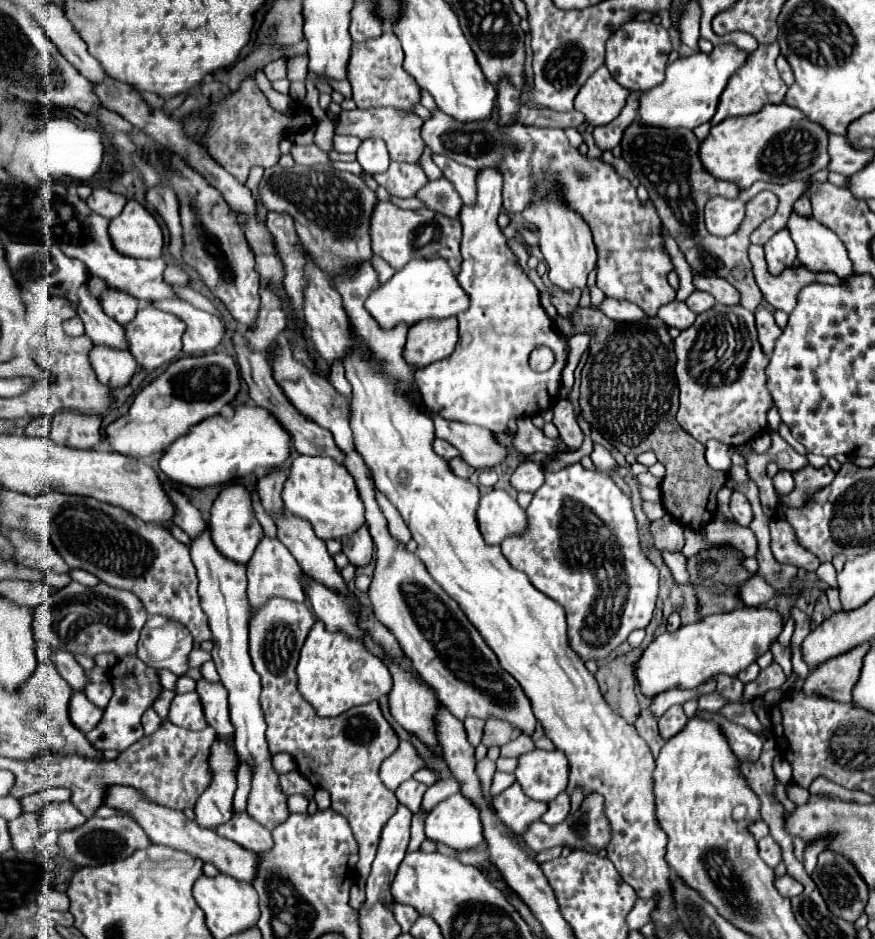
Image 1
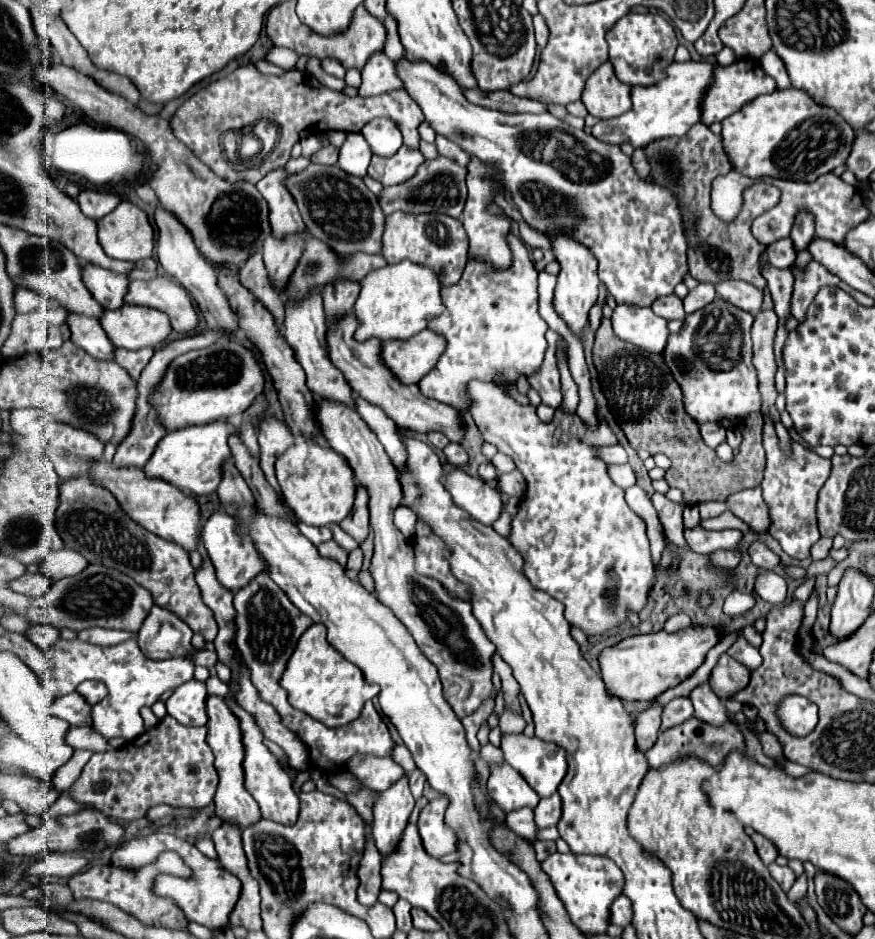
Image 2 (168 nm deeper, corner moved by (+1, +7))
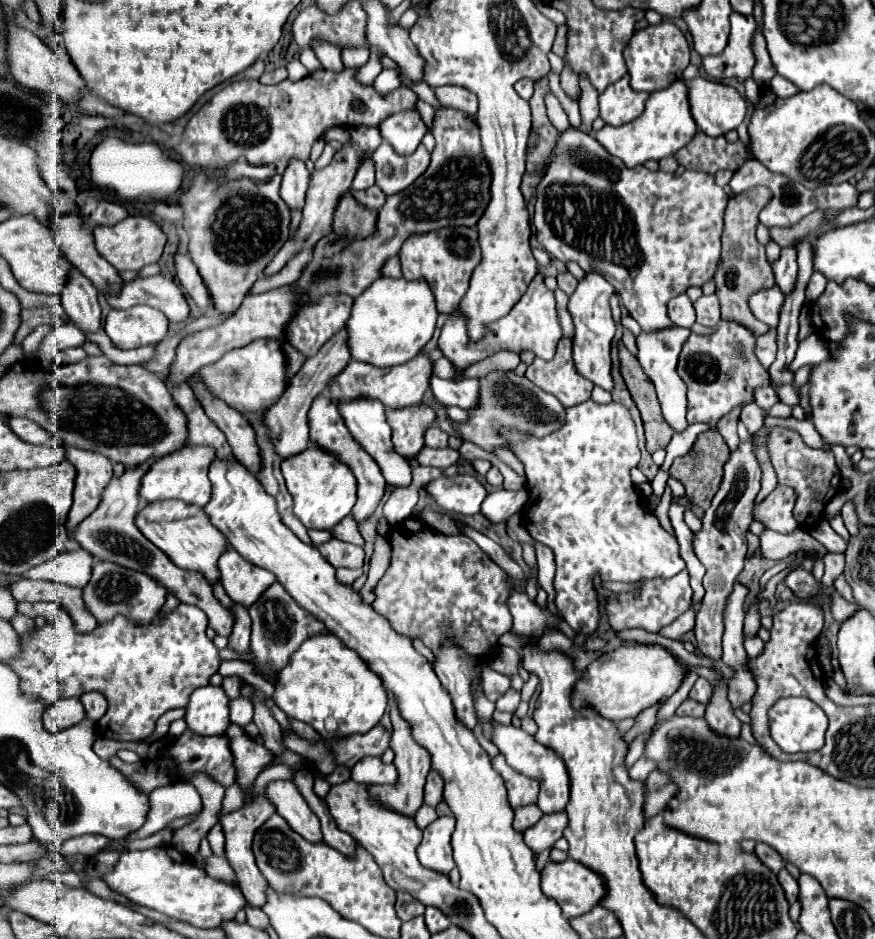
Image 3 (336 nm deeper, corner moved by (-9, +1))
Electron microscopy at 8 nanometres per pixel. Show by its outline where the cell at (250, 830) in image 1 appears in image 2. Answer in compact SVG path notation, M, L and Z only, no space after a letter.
M208 696L206 700L206 708L208 708L208 744L214 752L214 768L220 776L220 784L218 784L218 792L214 796L214 806L216 806L216 814L220 816L220 820L224 822L232 822L236 826L240 826L242 830L248 828L250 824L258 822L260 810L258 804L254 802L254 798L248 794L248 790L244 788L244 770L242 770L242 760L244 760L244 744L240 742L240 722L236 722L236 716L232 714L232 710L228 710L226 702L218 696Z

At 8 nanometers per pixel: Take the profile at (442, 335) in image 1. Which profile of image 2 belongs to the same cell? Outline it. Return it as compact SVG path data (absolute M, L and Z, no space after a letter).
M422 330L408 342L384 342L380 358L400 384L418 384L436 366L444 346L444 338Z

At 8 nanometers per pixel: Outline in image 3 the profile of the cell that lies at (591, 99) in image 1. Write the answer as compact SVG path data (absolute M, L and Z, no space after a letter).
M628 74L622 76L618 82L610 84L598 98L600 104L600 118L606 124L620 126L644 112L644 102L648 98L646 92L634 92L630 88Z

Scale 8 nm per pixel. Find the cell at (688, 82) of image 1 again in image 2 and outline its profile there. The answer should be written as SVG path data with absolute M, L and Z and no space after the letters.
M672 62L666 70L666 78L658 84L632 88L632 108L612 120L600 120L592 128L592 136L614 146L628 140L634 148L644 148L660 138L684 136L696 122L700 122L700 102L712 82L712 70L714 66L708 62Z

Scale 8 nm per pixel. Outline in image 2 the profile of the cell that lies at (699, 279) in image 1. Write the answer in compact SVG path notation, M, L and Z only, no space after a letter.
M728 280L724 284L716 284L716 292L720 298L724 298L726 302L746 310L746 312L760 312L762 308L762 298L764 292L758 290L756 286L742 282L742 280Z

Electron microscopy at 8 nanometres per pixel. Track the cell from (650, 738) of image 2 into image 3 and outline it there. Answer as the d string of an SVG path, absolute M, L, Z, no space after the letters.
M640 758L632 768L630 768L630 776L636 780L646 780L646 776L654 770L654 760L648 758Z

